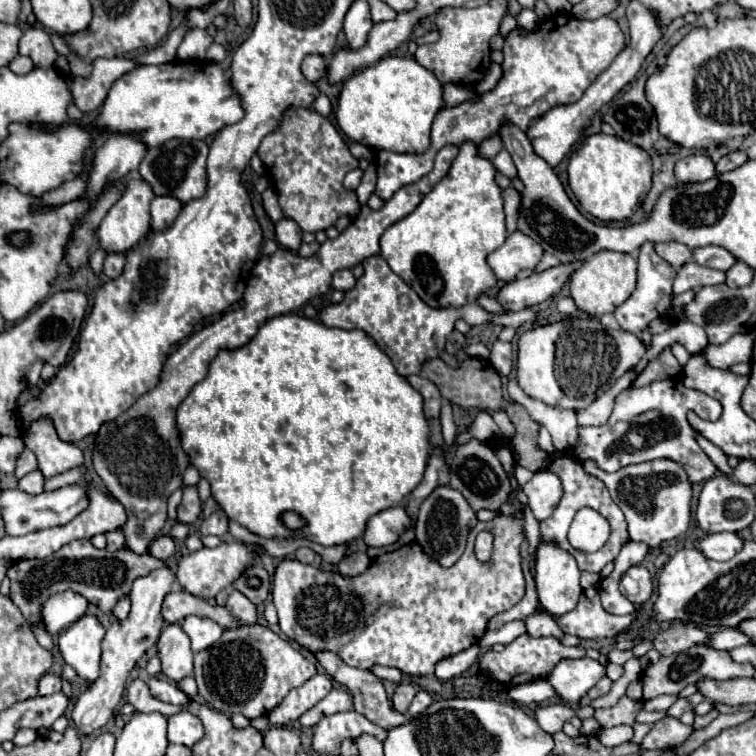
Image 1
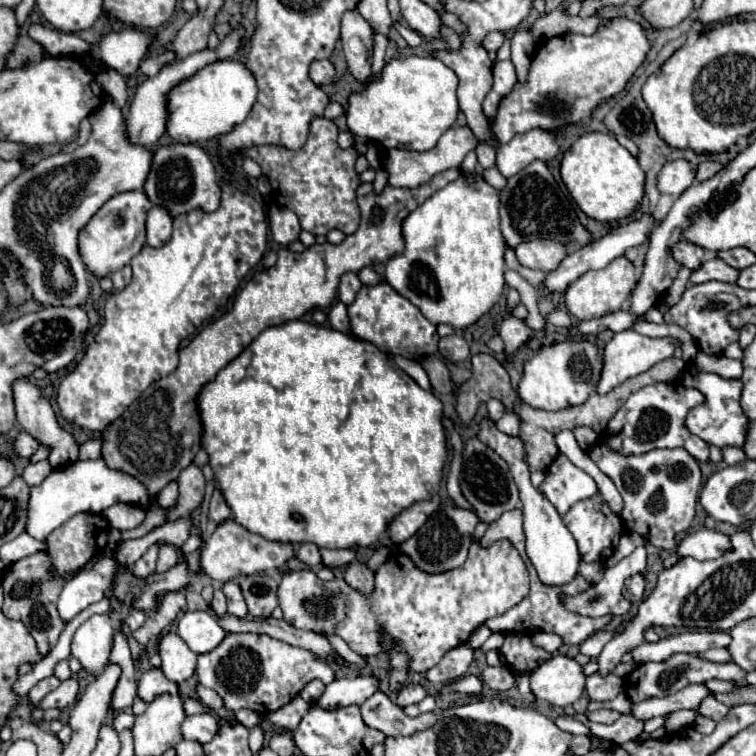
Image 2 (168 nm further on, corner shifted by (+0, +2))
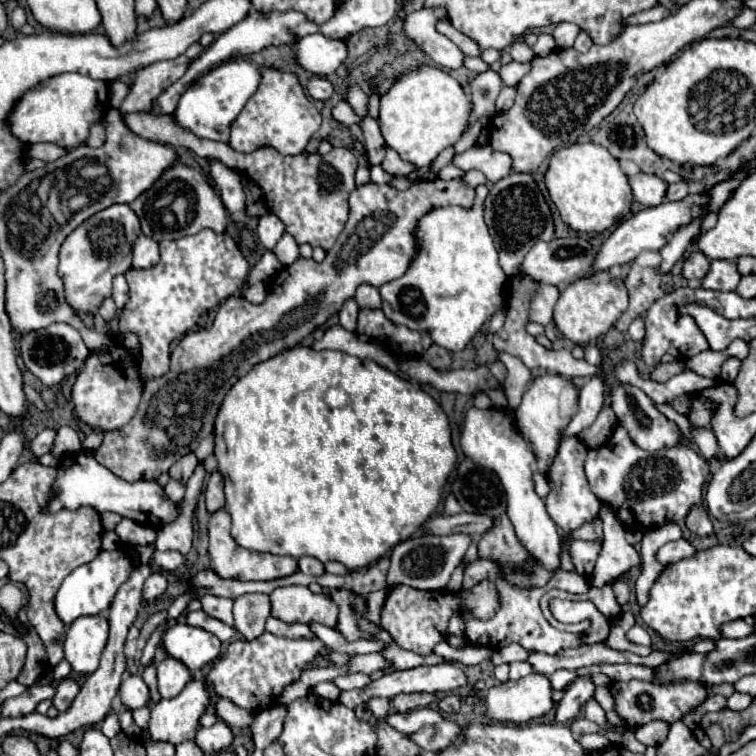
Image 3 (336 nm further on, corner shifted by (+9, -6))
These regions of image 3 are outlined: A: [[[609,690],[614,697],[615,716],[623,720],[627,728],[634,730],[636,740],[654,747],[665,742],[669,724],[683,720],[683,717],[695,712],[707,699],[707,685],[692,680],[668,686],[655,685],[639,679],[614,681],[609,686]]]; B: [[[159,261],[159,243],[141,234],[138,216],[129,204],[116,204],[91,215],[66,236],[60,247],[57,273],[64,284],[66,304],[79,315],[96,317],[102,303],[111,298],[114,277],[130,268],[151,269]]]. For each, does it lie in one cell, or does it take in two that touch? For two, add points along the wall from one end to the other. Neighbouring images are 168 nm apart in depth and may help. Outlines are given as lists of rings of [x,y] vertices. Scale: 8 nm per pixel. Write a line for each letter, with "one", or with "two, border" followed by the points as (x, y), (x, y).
A: two, border (668, 724), (663, 720), (651, 720), (641, 724), (634, 730)
B: two, border (140, 233), (131, 249), (132, 267)

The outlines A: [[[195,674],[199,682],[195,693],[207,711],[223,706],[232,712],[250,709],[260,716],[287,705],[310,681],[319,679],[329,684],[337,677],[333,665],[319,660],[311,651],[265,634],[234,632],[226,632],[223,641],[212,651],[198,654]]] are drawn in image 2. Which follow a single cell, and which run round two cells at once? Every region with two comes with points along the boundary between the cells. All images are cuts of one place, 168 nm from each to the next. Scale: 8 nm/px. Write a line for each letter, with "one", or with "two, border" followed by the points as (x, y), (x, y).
A: two, border (199, 684), (209, 688), (219, 698), (222, 705)

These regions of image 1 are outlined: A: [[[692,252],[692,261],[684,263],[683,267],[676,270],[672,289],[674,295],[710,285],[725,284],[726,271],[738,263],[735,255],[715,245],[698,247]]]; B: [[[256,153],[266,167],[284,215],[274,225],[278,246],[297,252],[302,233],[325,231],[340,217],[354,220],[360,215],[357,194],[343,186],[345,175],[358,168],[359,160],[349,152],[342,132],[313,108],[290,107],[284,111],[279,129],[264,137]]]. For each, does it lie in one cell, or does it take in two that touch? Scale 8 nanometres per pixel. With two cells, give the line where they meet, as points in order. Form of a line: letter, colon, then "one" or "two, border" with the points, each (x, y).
A: two, border (692, 261), (694, 260), (699, 264), (725, 272)
B: two, border (284, 216), (292, 218), (303, 232)

